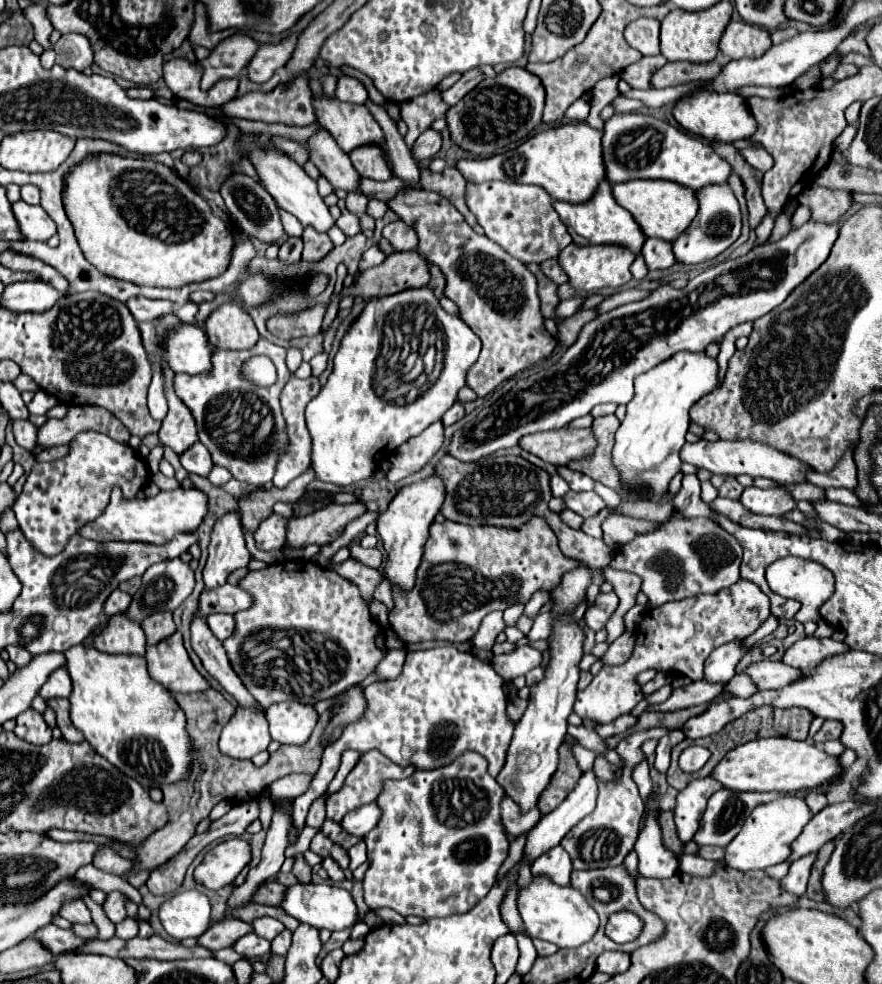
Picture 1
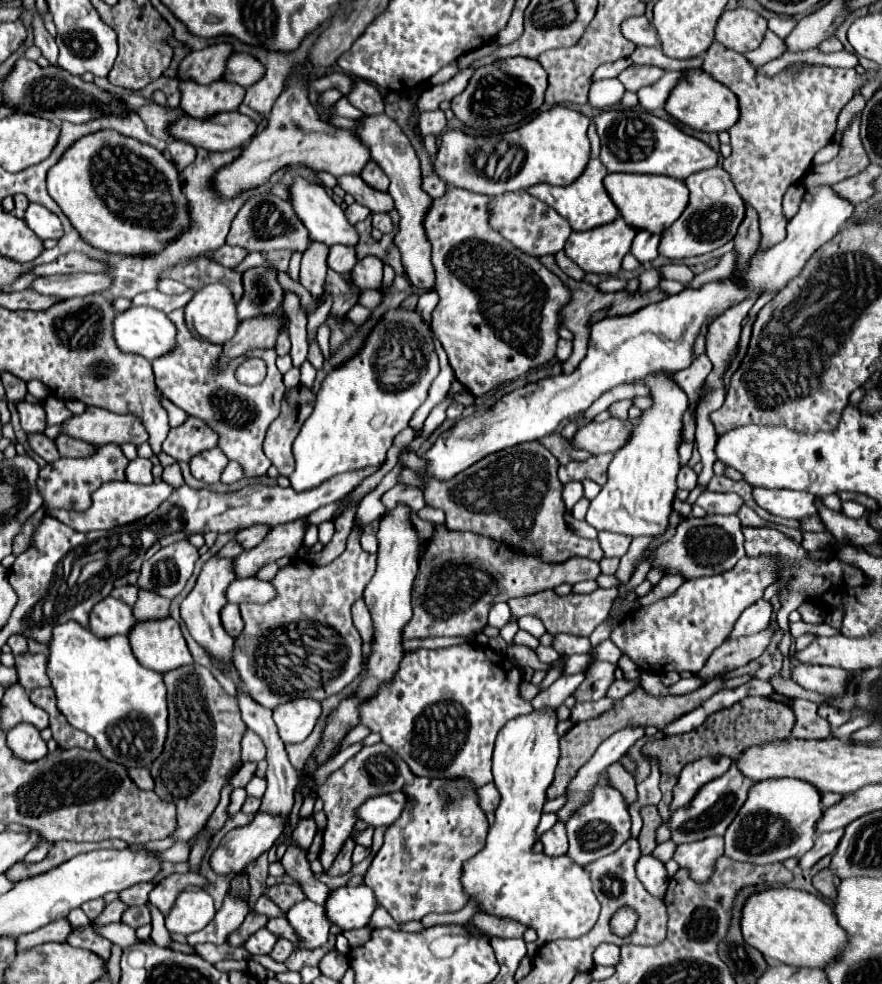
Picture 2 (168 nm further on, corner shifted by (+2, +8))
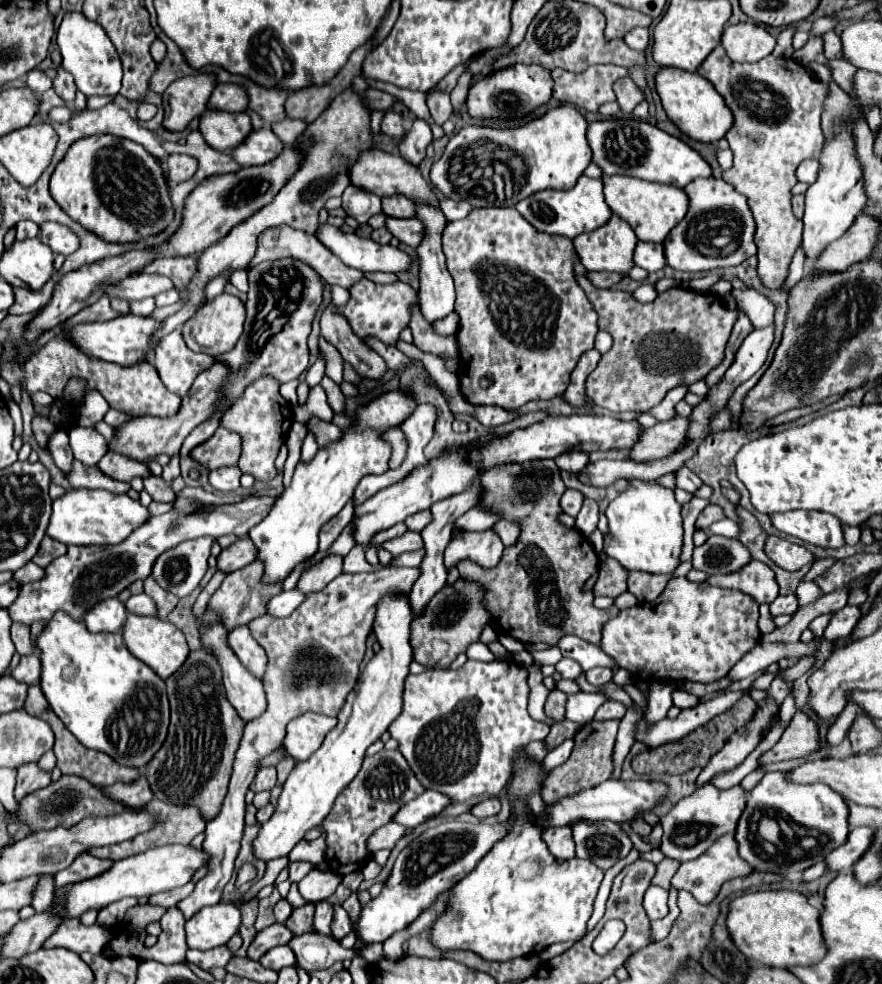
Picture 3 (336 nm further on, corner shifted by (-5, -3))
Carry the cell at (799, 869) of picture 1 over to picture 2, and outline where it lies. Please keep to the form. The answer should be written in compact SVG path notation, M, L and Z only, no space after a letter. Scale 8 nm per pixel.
M839 828L839 830L833 830L833 832L823 832L823 834L819 834L817 840L815 840L815 846L813 846L805 856L801 856L799 868L807 870L807 868L815 866L823 856L831 854L831 852L837 848L837 844L839 844L843 832L845 832L845 830Z

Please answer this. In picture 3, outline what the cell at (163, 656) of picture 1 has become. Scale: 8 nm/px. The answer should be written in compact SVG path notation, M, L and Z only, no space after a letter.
M128 615L126 623L124 623L122 637L124 637L124 643L126 643L128 651L134 657L138 657L142 663L146 663L162 679L168 679L172 673L176 673L190 655L184 633L176 625L172 625L170 621L162 621L158 617Z

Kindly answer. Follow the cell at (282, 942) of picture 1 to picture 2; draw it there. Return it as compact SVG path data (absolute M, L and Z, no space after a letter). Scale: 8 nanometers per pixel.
M279 938L279 942L275 944L275 948L271 950L271 958L275 960L275 962L285 962L289 956L291 956L291 952L293 952L295 948L293 948L293 944L289 942L289 940L285 940L285 938Z

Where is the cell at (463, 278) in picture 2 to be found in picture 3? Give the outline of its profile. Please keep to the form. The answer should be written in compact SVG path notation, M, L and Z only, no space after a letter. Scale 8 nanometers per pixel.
M484 207L484 209L472 209L468 217L460 221L448 221L444 233L442 233L442 247L446 255L446 265L448 271L456 283L456 313L460 315L458 323L458 353L460 353L460 369L458 369L458 379L460 379L460 389L466 395L466 399L472 405L498 405L502 409L518 409L520 405L532 401L532 399L550 399L554 395L562 395L568 387L568 379L572 373L572 367L576 365L576 359L594 347L594 337L596 337L596 311L584 291L578 287L574 279L574 245L568 237L552 237L548 233L536 231L514 207Z

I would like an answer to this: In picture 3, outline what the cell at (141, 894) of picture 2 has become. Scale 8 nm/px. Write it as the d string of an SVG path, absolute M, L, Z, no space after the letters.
M186 883L184 887L180 887L180 889L172 889L172 891L164 891L164 893L156 893L156 895L152 895L150 899L148 899L148 903L150 905L160 905L160 907L174 907L174 905L178 905L184 897L188 897L190 893L192 893L192 889L194 889L194 883Z

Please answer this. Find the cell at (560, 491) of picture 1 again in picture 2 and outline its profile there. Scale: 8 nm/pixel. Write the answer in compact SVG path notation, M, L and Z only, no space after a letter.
M569 482L565 484L563 488L563 500L565 500L565 506L571 510L579 500L583 498L583 484L581 482Z

